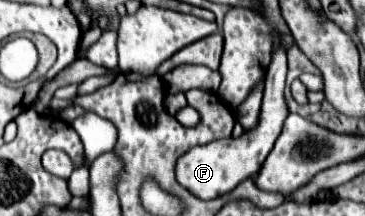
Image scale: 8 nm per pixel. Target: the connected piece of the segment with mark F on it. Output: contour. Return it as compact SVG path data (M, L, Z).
M281 46L275 48L273 60L267 70L267 82L265 82L265 94L263 94L263 104L261 104L261 114L259 122L253 130L245 130L239 138L223 138L219 142L209 142L203 146L195 146L187 150L183 156L179 156L179 162L175 166L175 176L177 182L187 188L191 194L203 200L219 198L227 192L231 192L239 182L255 176L265 162L269 150L273 148L285 118L289 116L287 100L283 96L285 88L285 74L287 74L287 54Z

